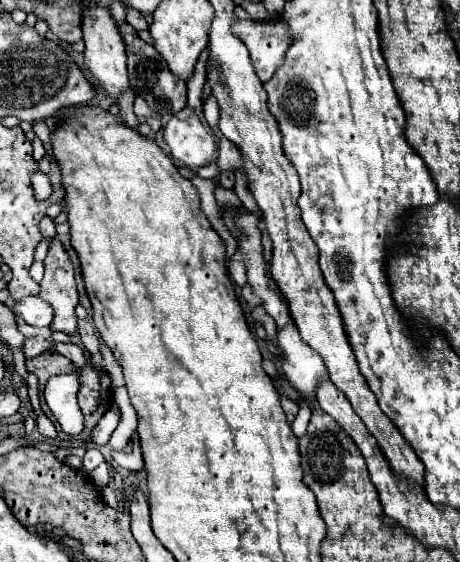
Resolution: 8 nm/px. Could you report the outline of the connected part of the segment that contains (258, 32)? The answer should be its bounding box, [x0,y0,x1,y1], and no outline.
[232,19,292,83]

